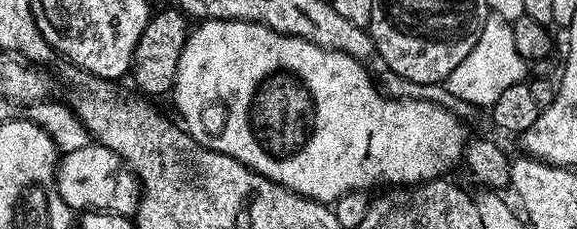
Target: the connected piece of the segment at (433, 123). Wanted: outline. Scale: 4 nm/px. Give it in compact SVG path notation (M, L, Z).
M206 19L198 22L190 30L187 41L183 45L183 53L179 53L179 65L175 73L171 100L173 99L178 113L181 114L180 122L189 135L195 137L195 141L199 141L199 145L223 153L227 157L235 157L235 161L247 165L255 173L283 185L305 199L313 199L316 203L332 205L347 193L368 192L369 187L377 187L380 183L416 185L431 179L440 179L449 173L445 171L451 170L456 163L460 164L467 142L464 125L447 108L440 107L429 99L388 99L387 96L381 95L380 89L373 84L373 79L365 67L368 66L362 60L351 57L347 53L320 47L294 35L284 35L261 23L234 19Z

